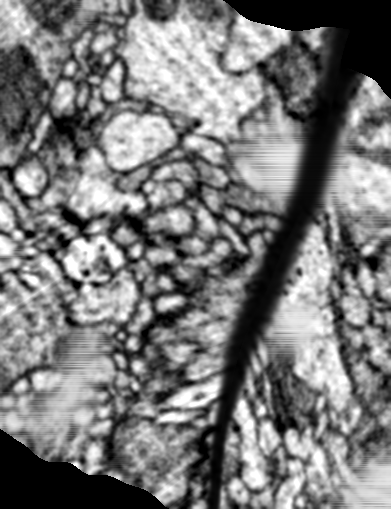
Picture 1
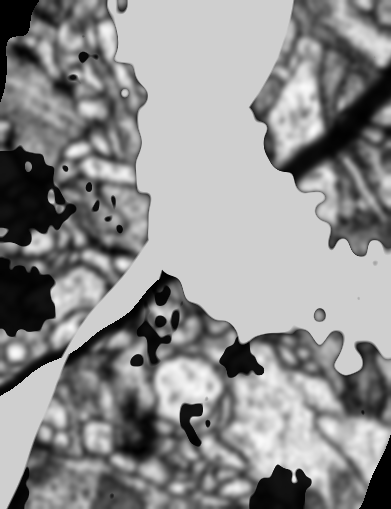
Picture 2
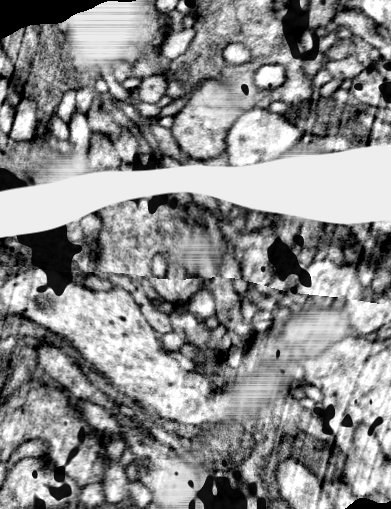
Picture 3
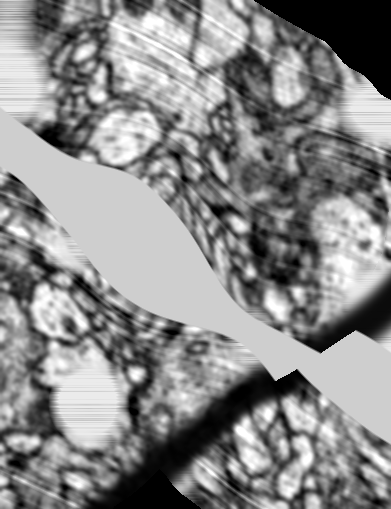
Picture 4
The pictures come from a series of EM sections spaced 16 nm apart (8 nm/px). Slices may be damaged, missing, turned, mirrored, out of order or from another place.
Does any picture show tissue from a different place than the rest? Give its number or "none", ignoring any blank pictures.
none

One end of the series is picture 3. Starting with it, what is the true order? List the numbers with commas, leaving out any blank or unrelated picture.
3, 2, 4, 1

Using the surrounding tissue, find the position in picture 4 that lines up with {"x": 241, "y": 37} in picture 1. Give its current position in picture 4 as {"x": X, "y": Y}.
{"x": 206, "y": 38}

